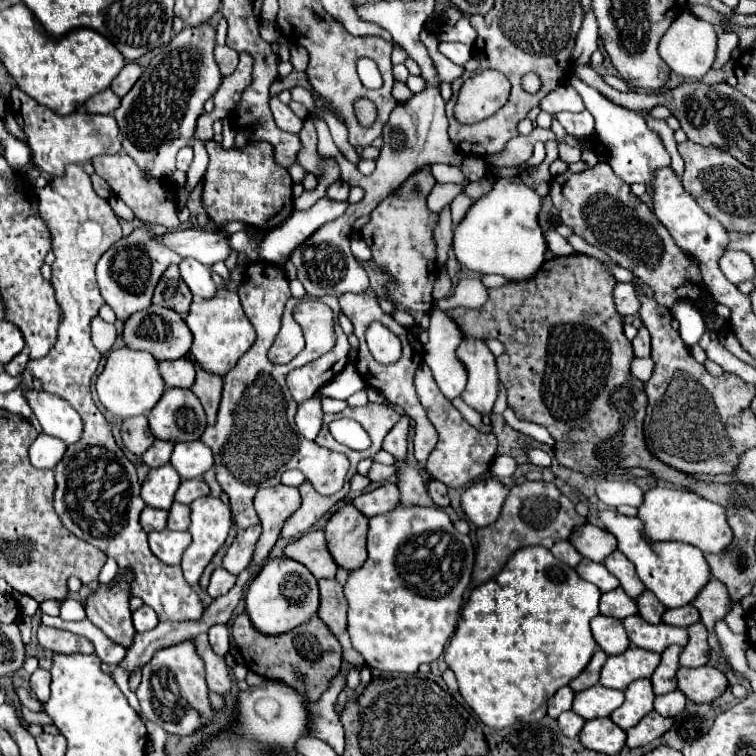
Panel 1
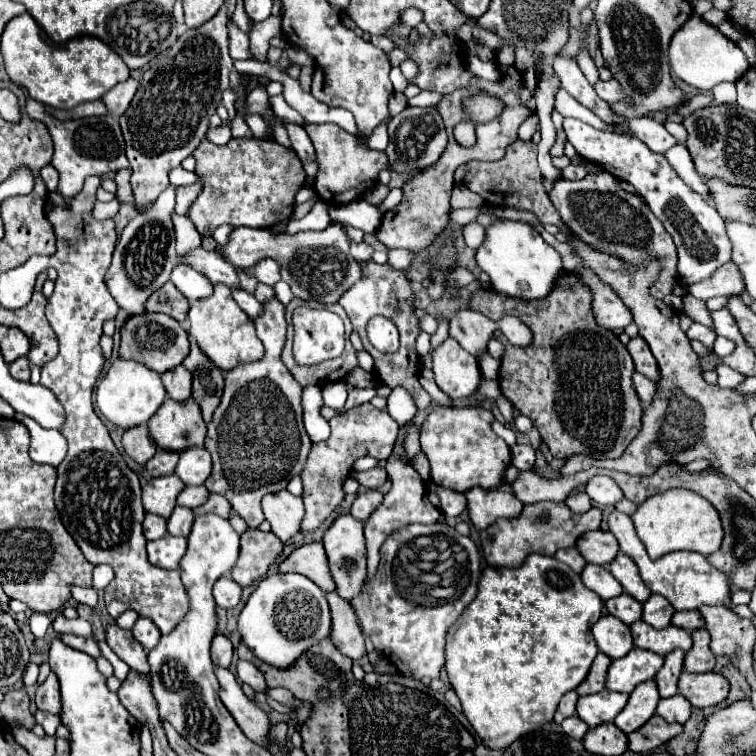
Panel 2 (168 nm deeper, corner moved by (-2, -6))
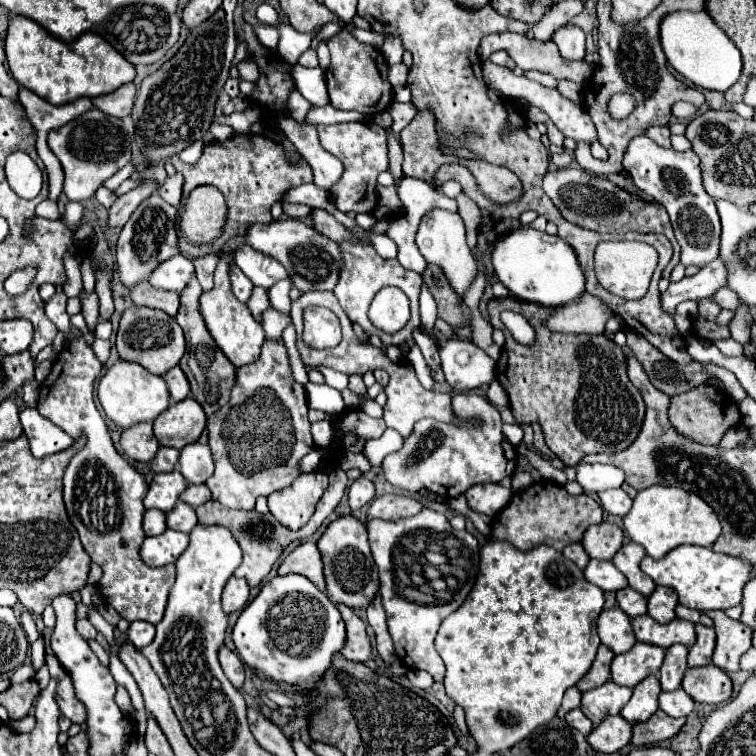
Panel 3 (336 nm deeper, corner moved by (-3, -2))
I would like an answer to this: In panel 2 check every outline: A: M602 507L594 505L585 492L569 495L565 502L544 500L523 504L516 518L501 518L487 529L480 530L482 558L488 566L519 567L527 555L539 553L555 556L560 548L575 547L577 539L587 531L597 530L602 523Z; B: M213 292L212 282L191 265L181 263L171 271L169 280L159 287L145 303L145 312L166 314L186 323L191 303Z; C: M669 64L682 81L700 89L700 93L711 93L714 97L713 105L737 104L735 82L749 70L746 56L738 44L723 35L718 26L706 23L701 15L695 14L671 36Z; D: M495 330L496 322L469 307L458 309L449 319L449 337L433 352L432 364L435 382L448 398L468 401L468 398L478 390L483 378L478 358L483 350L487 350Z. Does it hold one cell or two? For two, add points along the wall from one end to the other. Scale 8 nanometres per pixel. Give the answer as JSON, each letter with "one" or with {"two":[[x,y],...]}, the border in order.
{"A":{"two":[[565,501],[575,512],[584,512],[593,506]]},"B":{"two":[[169,279],[178,291],[190,303]]},"C":{"two":[[734,82],[727,80],[719,82],[711,92]]},"D":{"two":[[449,336],[463,347],[477,358]]}}

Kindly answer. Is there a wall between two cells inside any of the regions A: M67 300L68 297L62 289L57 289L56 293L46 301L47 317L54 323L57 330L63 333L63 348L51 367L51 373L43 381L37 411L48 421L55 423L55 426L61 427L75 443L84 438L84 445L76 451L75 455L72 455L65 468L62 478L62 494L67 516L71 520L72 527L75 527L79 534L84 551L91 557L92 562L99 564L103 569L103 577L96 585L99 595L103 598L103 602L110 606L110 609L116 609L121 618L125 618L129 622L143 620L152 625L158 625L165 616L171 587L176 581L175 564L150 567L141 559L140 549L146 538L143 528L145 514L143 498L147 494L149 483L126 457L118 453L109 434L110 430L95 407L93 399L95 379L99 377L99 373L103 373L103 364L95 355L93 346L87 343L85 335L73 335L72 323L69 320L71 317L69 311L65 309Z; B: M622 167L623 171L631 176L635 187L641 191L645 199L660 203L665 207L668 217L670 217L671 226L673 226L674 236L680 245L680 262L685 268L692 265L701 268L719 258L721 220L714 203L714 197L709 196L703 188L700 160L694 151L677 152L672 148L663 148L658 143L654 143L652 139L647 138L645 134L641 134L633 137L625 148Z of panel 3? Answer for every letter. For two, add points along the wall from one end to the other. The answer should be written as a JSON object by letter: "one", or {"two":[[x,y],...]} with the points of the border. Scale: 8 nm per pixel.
{"A":"one","B":"one"}

